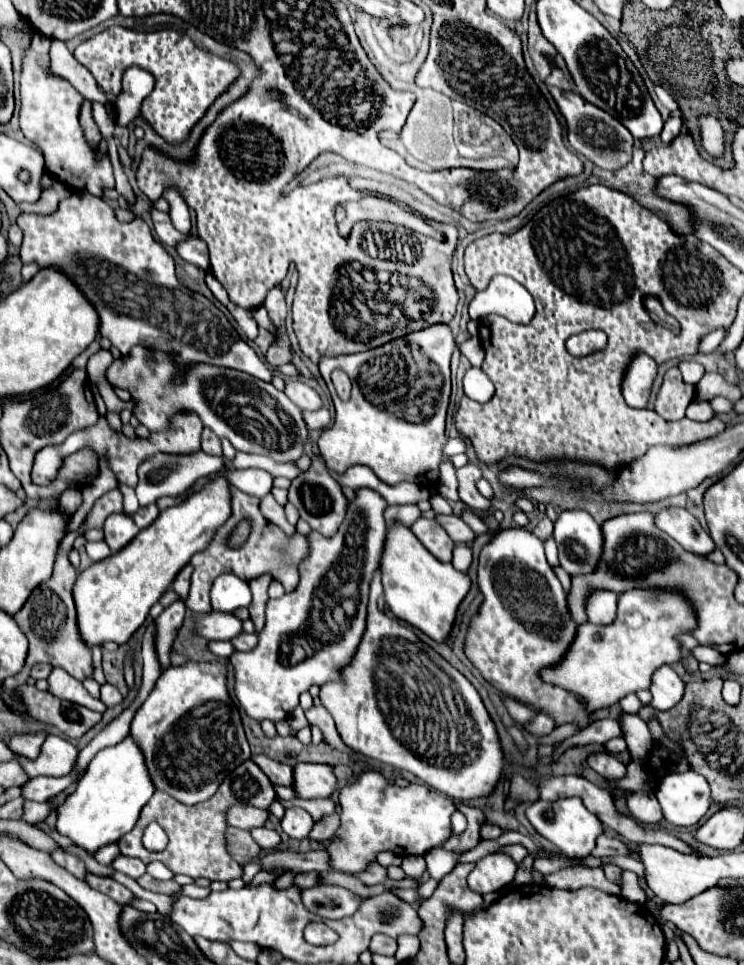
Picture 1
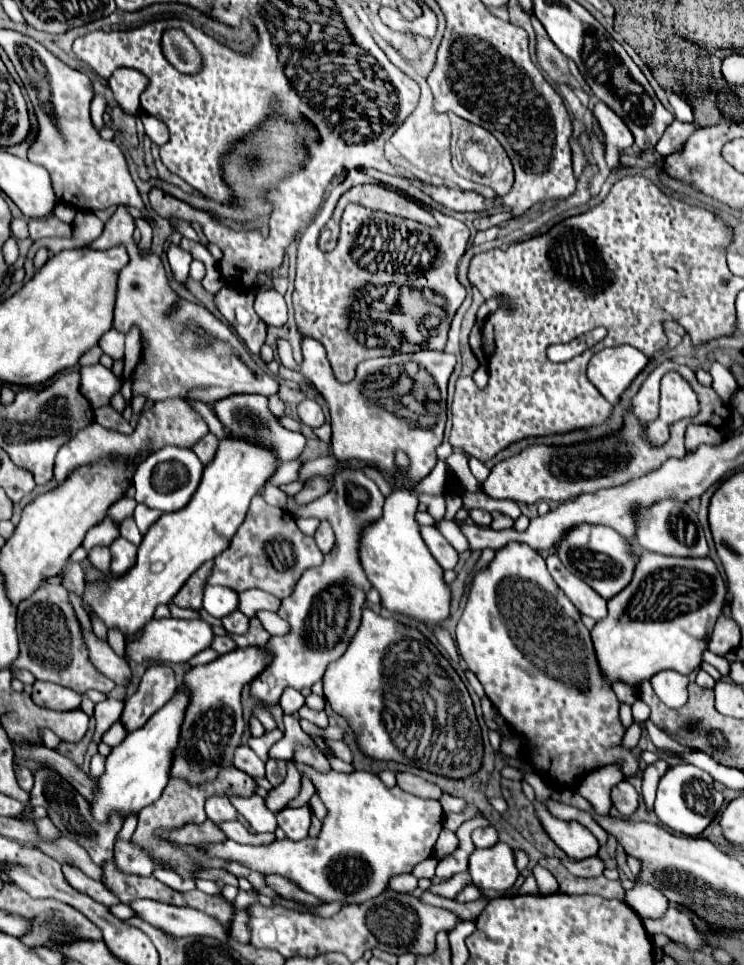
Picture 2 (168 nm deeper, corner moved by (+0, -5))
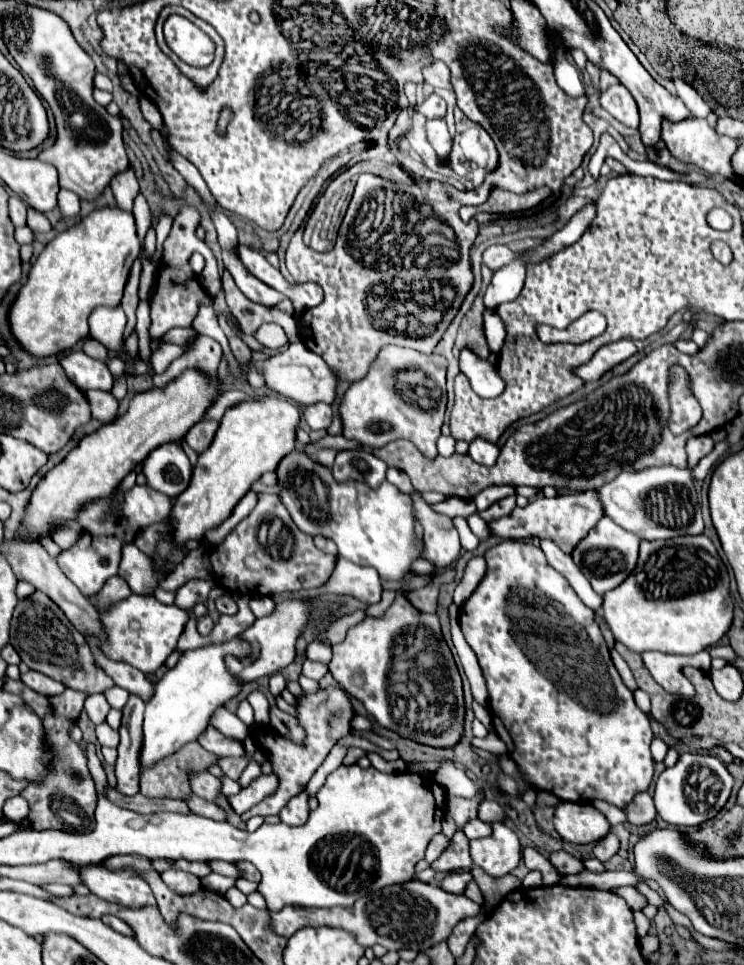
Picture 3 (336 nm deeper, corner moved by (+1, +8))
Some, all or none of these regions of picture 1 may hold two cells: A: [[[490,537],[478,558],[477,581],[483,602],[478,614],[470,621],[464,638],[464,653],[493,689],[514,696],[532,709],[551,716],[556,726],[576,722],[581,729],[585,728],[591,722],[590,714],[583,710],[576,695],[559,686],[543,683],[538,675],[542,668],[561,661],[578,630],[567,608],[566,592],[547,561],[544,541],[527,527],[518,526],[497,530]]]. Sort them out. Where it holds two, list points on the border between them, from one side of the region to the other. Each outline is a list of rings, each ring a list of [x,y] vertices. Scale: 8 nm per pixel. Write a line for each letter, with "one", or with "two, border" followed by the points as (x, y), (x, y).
A: one

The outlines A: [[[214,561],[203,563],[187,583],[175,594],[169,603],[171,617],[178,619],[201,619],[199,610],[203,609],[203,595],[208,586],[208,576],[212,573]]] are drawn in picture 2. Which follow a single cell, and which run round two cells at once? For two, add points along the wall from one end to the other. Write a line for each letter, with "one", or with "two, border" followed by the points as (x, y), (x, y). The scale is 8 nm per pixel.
A: two, border (171, 603), (185, 607), (198, 611)

